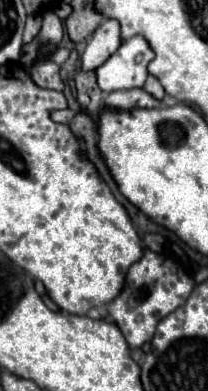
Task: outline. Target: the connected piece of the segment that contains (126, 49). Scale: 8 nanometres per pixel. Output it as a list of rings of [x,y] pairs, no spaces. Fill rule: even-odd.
[[[133,36],[121,42],[121,48],[97,68],[97,82],[103,92],[141,88],[149,76],[147,64],[153,60],[153,52],[143,36]]]

